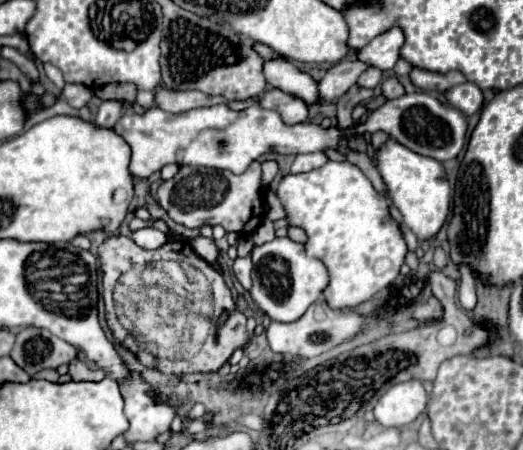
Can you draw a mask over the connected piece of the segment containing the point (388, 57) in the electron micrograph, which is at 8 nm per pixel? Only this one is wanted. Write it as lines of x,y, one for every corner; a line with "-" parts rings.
390,29
388,33
372,39
362,51
358,51
358,59
370,67
378,67
380,71
390,71
398,61
402,43
404,35
400,33
400,29

